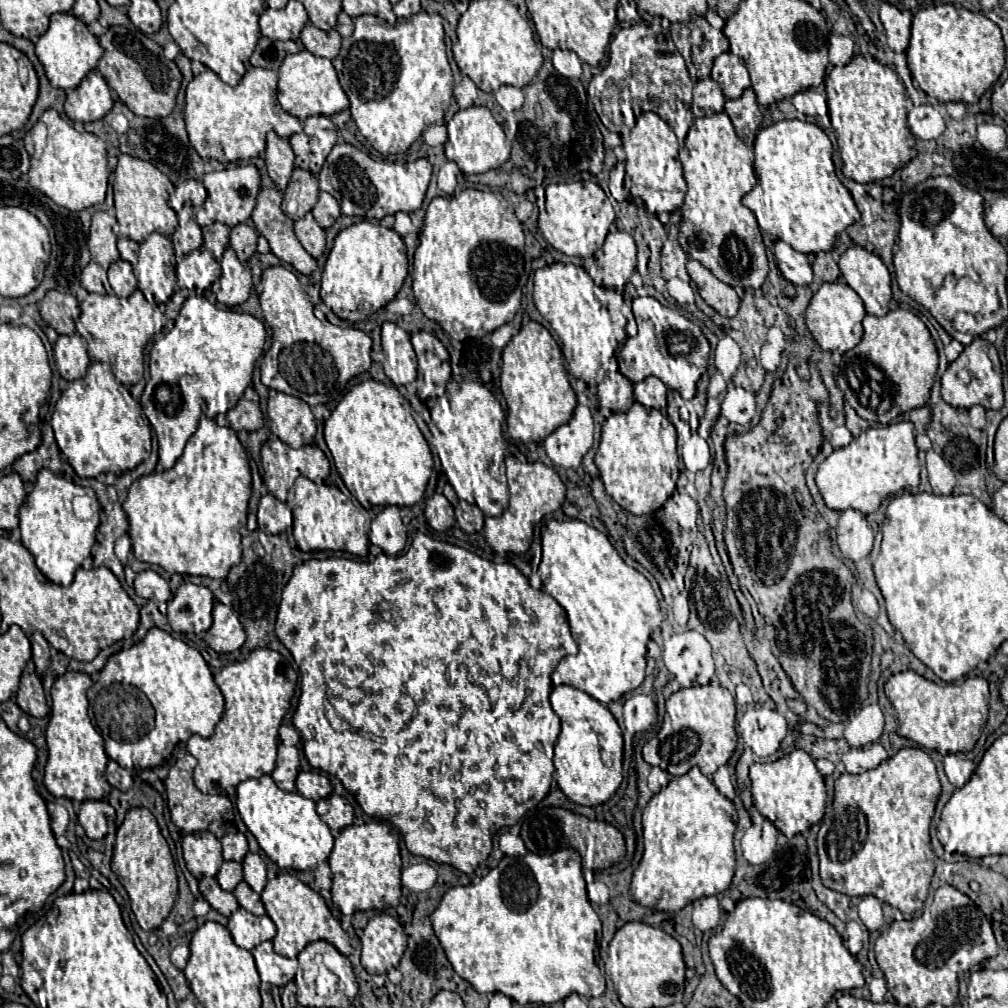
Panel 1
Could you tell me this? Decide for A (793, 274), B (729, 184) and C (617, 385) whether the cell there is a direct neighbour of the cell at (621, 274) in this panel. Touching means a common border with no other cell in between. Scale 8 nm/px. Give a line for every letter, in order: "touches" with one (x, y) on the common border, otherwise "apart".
A: apart
B: apart
C: apart

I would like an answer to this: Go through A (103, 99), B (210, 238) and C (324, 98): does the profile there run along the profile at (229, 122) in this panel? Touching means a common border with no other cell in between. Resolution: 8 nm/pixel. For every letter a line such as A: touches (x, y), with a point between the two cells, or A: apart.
A: apart
B: apart
C: touches (279, 102)

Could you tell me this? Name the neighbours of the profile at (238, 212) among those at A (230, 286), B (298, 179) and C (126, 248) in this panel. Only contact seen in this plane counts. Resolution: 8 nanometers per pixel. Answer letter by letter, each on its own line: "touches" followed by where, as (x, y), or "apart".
A: apart
B: apart
C: apart

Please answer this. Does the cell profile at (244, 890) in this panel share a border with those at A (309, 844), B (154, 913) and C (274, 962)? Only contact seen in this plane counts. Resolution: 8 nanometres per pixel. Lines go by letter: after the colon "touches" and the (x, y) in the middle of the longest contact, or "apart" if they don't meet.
A: apart
B: apart
C: apart

